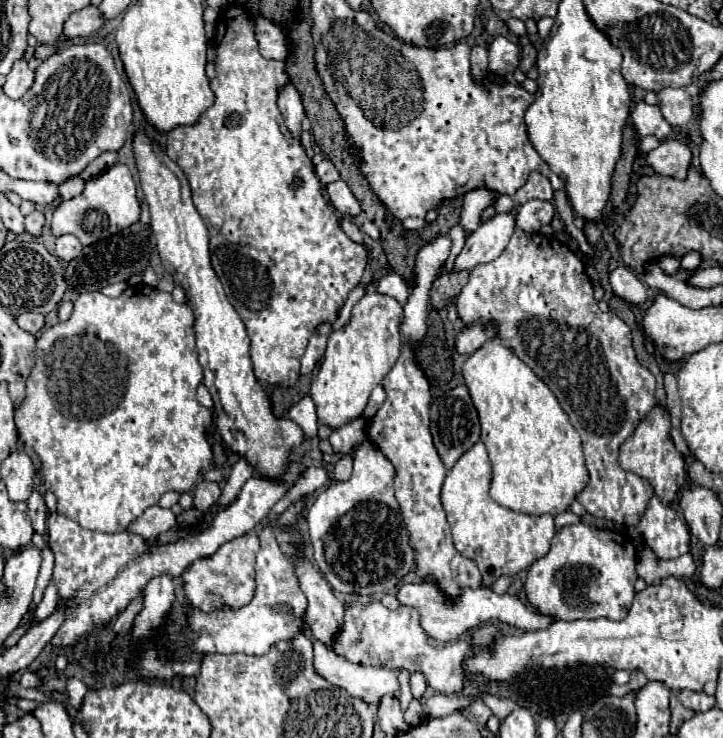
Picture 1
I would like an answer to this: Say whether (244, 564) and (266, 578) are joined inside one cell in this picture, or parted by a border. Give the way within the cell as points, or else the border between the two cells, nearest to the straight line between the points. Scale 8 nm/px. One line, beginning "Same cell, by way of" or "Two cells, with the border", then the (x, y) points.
Two cells, with the border (190, 606), (196, 607), (205, 613), (212, 613), (223, 607), (240, 609), (253, 600), (256, 589), (256, 556), (260, 549), (260, 539), (257, 531)

